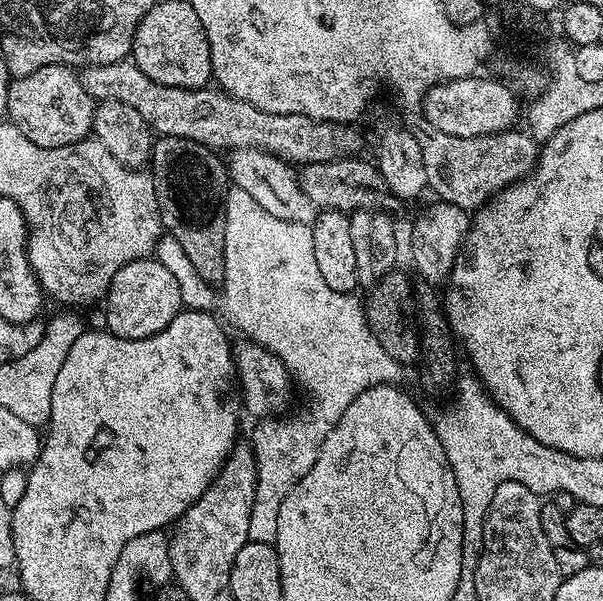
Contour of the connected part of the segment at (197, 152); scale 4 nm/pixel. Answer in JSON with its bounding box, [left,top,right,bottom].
[149,135,229,279]

